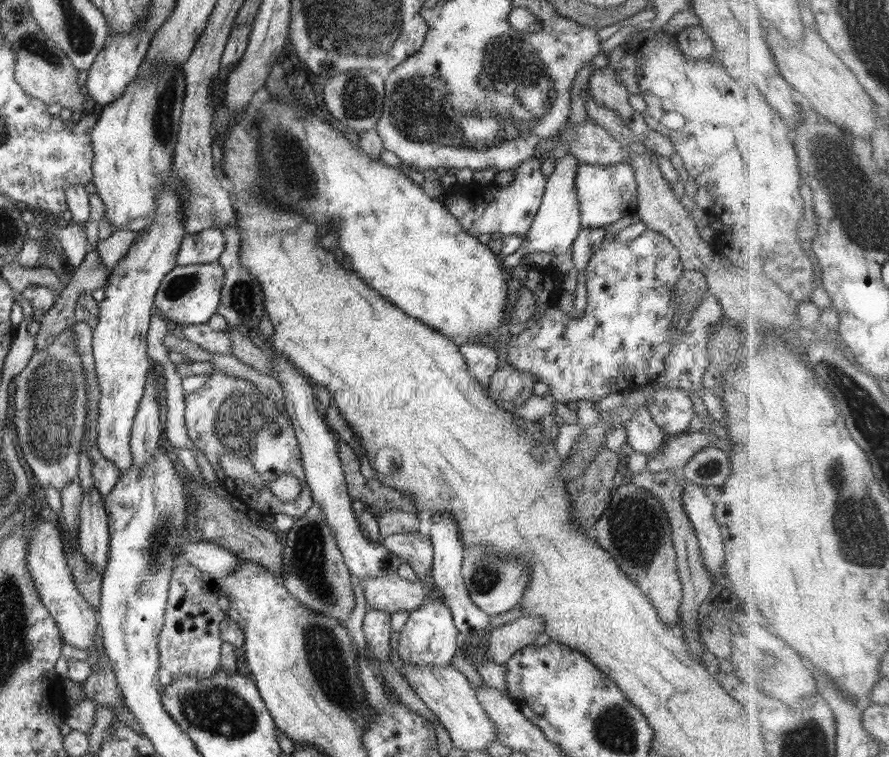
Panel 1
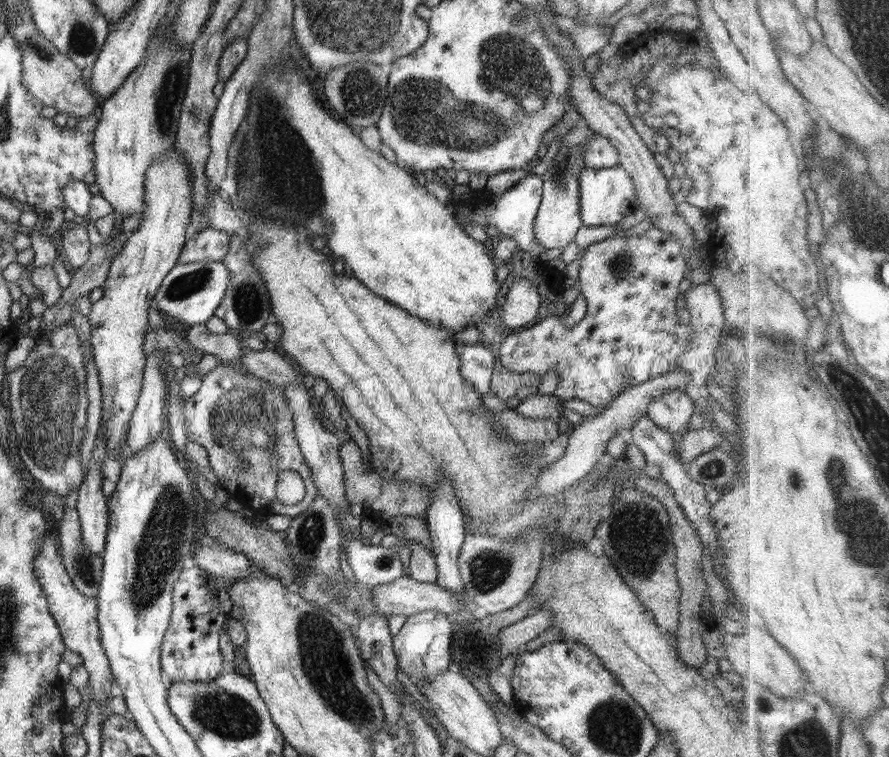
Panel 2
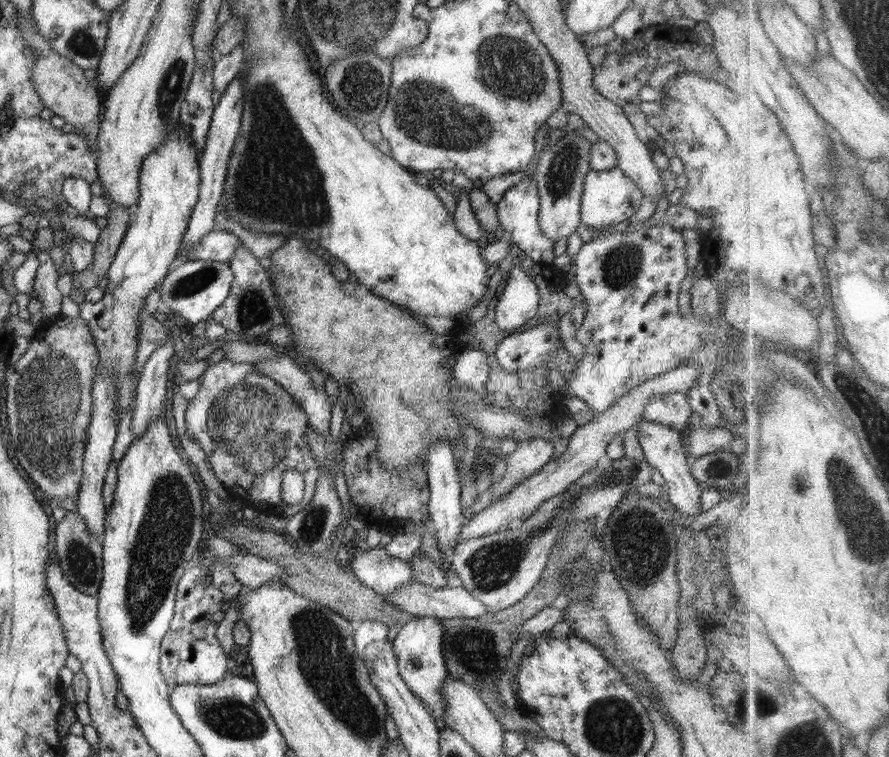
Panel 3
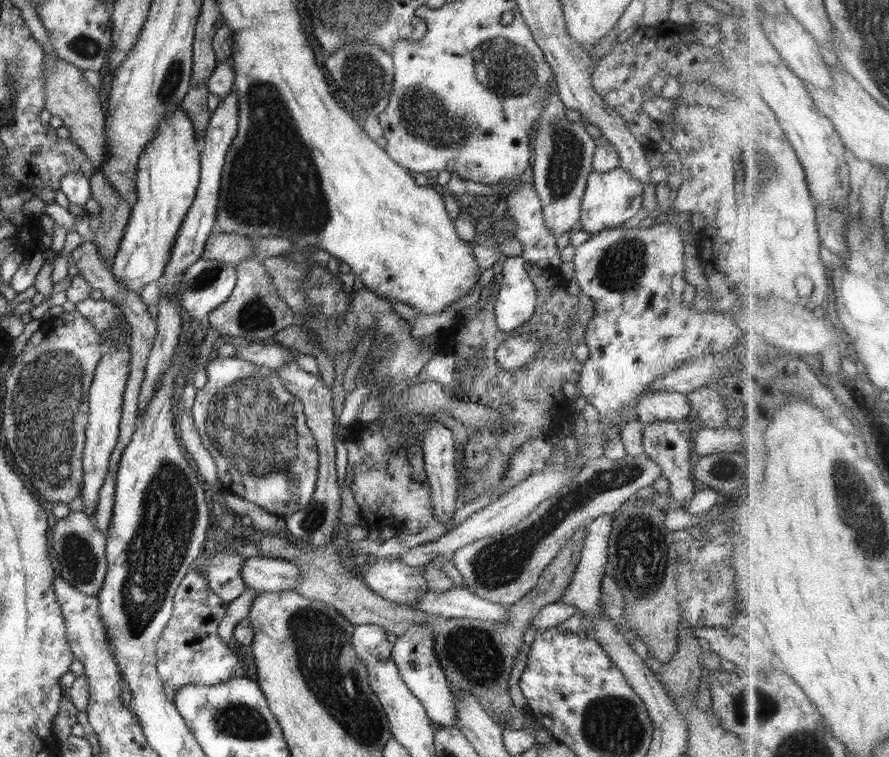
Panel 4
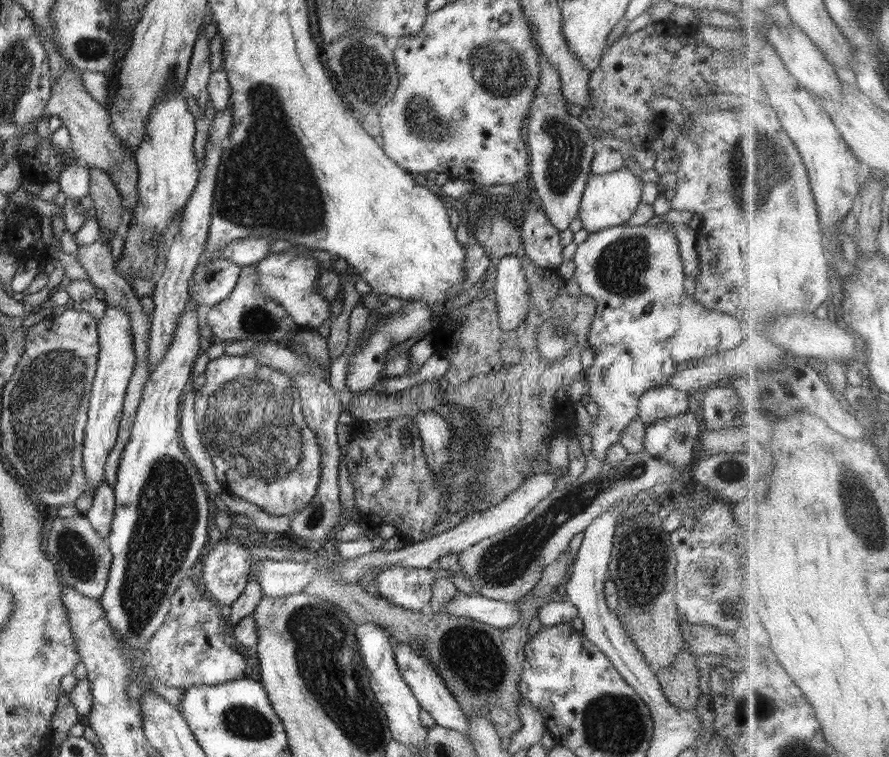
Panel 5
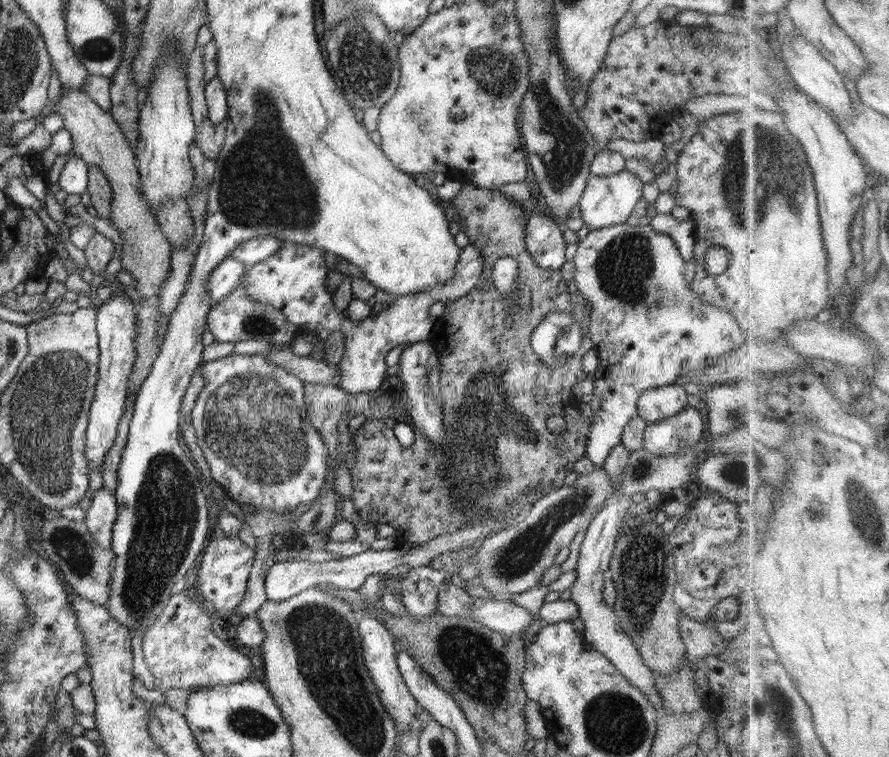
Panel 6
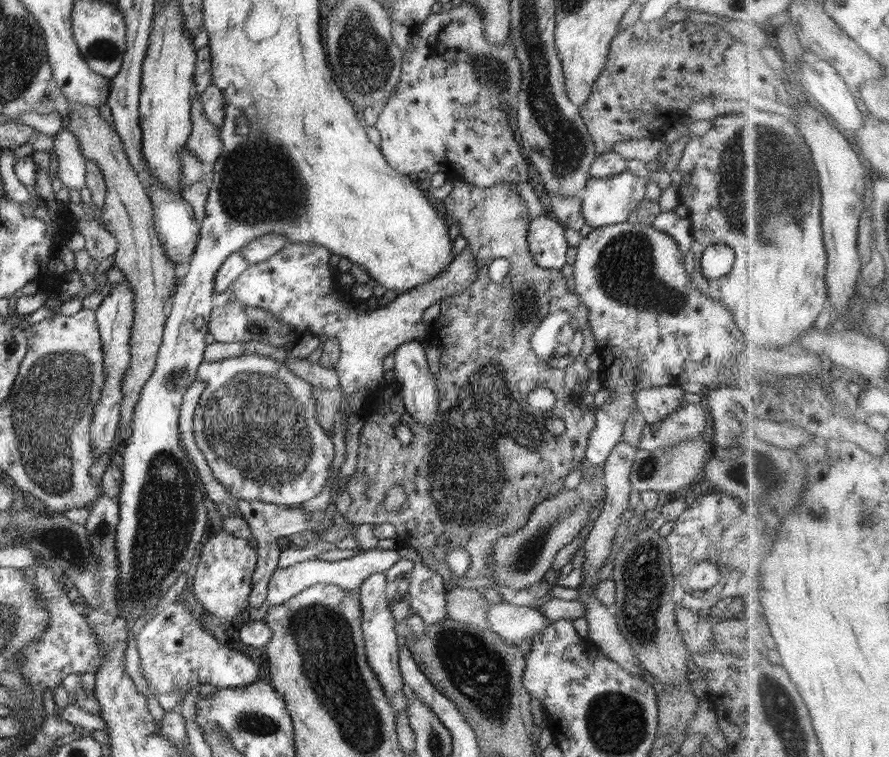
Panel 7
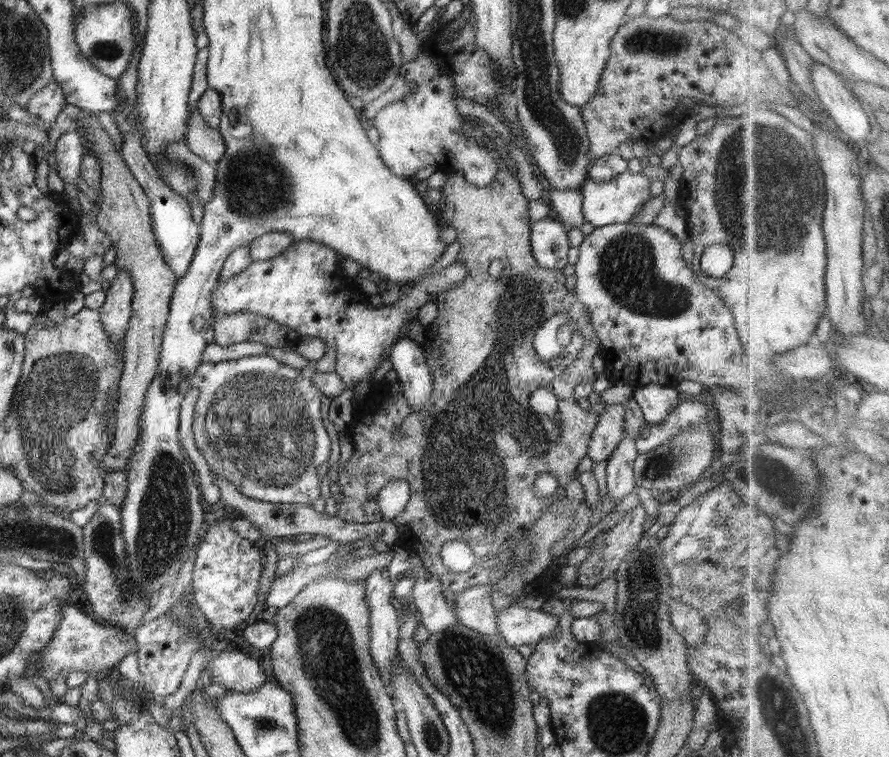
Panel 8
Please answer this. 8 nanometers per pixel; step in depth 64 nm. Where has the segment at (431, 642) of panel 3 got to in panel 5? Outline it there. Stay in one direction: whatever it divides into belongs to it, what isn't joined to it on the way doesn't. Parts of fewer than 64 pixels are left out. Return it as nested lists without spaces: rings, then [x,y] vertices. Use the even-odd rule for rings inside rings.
[[[398,642],[394,652],[396,664],[402,673],[402,678],[418,699],[419,706],[430,713],[430,716],[436,721],[436,725],[457,731],[460,735],[466,737],[469,734],[468,717],[461,711],[461,707],[457,702],[458,699],[454,698],[452,692],[448,690],[448,686],[444,684],[442,676],[438,672],[434,672],[430,662],[426,658],[422,658],[420,652],[416,652],[410,644]]]

